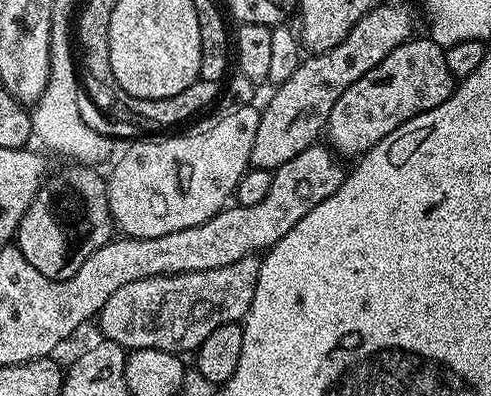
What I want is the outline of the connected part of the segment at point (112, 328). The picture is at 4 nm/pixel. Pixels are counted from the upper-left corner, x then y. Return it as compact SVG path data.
M249 256L226 264L226 268L163 274L122 284L99 312L101 335L128 352L142 348L158 348L181 356L187 355L187 350L195 352L214 328L240 322L248 315L259 271L260 258Z

